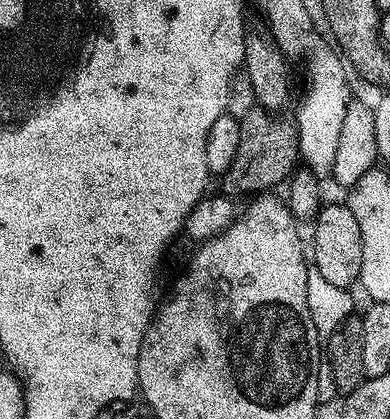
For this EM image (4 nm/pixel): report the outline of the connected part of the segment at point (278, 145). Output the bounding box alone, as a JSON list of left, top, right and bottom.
[222,106,300,198]

